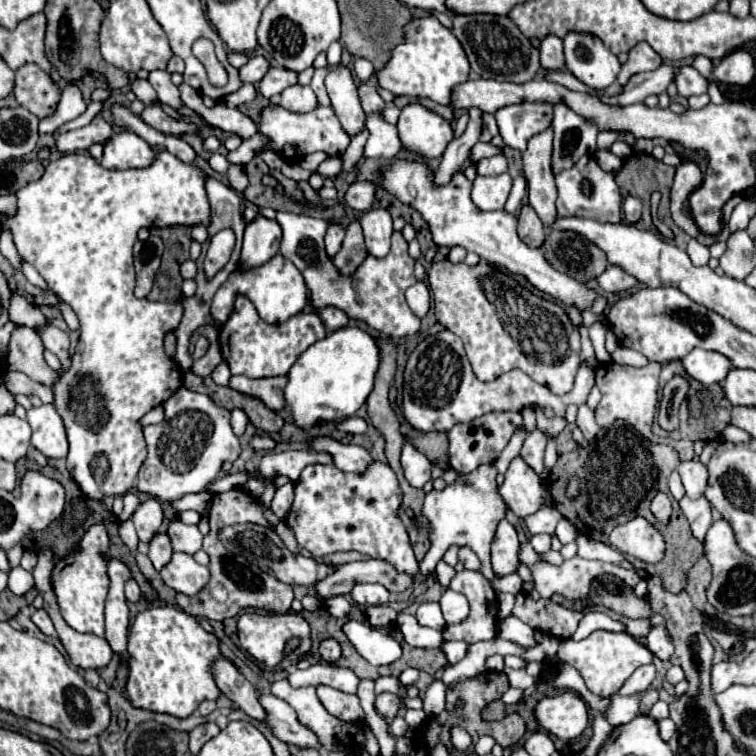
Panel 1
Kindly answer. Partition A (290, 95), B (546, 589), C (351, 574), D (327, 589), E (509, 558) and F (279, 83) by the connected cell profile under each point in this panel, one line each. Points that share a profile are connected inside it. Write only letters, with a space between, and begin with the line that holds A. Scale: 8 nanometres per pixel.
A
B
C D
E
F

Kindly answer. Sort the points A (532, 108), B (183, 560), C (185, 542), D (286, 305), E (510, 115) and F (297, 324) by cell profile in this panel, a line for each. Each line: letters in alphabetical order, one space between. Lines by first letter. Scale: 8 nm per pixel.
A E
B
C
D
F

